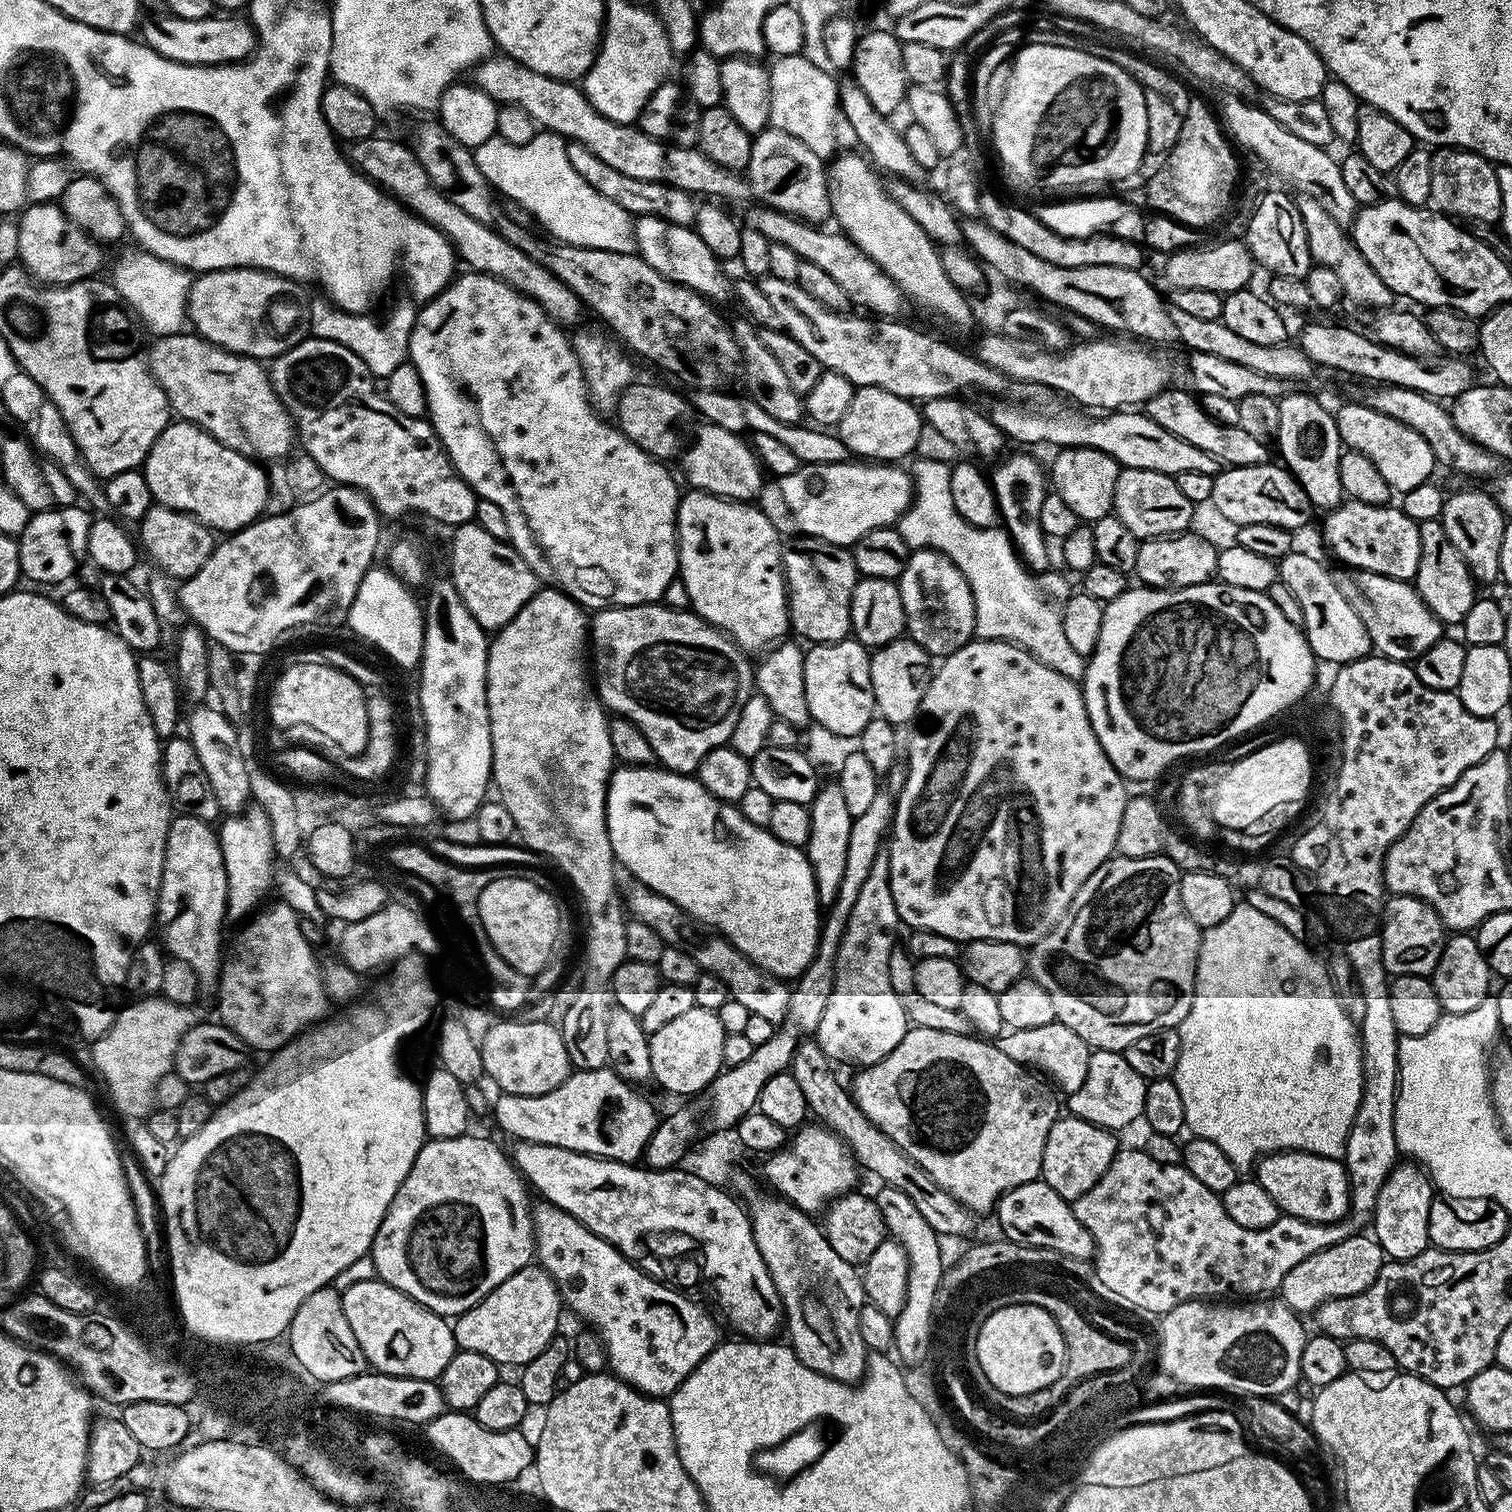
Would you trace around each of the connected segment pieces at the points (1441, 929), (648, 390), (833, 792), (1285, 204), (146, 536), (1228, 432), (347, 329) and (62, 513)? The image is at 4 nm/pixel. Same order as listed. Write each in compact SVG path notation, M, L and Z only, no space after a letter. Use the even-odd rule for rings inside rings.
M1392 896L1384 905L1384 923L1382 930L1382 962L1393 977L1426 976L1431 977L1432 971L1438 966L1438 958L1442 958L1446 929L1440 921L1440 915L1424 900L1413 896Z
M634 382L620 395L620 400L616 404L614 413L615 423L618 425L620 431L626 434L626 438L630 438L630 442L637 444L643 452L648 452L661 462L668 462L668 459L672 455L675 457L681 451L682 443L680 444L680 435L684 432L684 423L688 420L688 412L690 413L689 401L685 397L683 400L672 388L663 388L660 384L640 383Z
M838 782L821 783L816 790L816 796L810 805L810 838L806 845L806 855L816 883L816 897L820 900L821 909L831 908L836 901L838 890L842 886L842 876L845 873L847 850L850 843L850 832L854 817L846 806L842 795L842 786Z
M1269 190L1256 203L1246 233L1246 243L1252 251L1253 261L1259 267L1261 264L1272 276L1289 276L1303 280L1314 267L1310 246L1306 242L1306 226L1302 222L1302 214L1298 214L1295 199L1284 192Z
M153 503L150 510L138 522L140 536L138 544L144 552L157 564L163 575L176 582L183 582L189 576L198 574L202 566L206 566L206 558L216 548L218 543L213 529L207 528L200 520L195 520L190 514L167 508L158 503Z
M1169 386L1164 391L1154 394L1154 398L1147 400L1146 415L1154 422L1158 422L1162 430L1170 430L1170 434L1190 442L1190 446L1206 450L1224 466L1245 468L1251 464L1269 463L1269 445L1265 441L1246 434L1246 430L1242 430L1239 426L1222 426L1214 422L1214 418L1207 416L1200 408L1199 399L1191 391L1180 388Z
M410 298L400 300L388 312L388 321L379 324L375 315L358 312L344 312L327 299L312 300L311 335L317 340L338 342L338 346L346 346L346 350L354 350L362 362L366 362L373 377L383 378L394 371L397 366L408 360L408 343L412 328L416 324L417 303Z
M75 504L75 505L68 505L64 508L53 508L50 511L42 511L42 512L37 512L33 513L27 522L26 527L23 528L23 530L20 532L19 537L18 537L18 542L19 542L19 564L20 564L20 573L21 575L26 579L30 580L32 582L36 582L38 586L44 586L40 584L58 584L66 579L68 579L76 570L80 560L84 560L87 549L88 549L88 540L89 540L89 530L90 526L92 525L93 522L93 515L90 513L90 515L82 508L81 505Z

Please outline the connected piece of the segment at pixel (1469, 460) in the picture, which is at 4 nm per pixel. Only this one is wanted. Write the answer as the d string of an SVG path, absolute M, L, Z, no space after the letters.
M1382 384L1371 390L1373 392L1366 397L1368 407L1378 410L1382 414L1410 426L1410 430L1422 434L1423 440L1430 445L1430 450L1434 450L1434 458L1441 469L1449 468L1450 471L1458 472L1462 476L1493 475L1492 477L1495 477L1501 471L1502 461L1500 457L1466 438L1454 426L1451 411L1441 401L1422 394L1418 390L1410 390L1393 384Z

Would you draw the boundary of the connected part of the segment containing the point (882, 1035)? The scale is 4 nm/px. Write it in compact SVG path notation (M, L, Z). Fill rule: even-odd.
M887 847L879 848L869 874L858 890L857 901L847 920L842 942L835 962L835 984L831 996L826 1002L825 1013L816 1027L814 1039L819 1049L834 1062L854 1064L856 1068L868 1067L882 1060L890 1054L894 1047L902 1042L902 1038L909 1030L907 1007L903 999L893 990L890 984L890 951L896 947L896 936L901 929L900 915L894 905L894 896L889 884L889 852Z

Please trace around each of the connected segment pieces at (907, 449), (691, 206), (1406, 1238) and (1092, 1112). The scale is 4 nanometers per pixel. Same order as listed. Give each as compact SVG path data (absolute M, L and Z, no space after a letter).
M857 387L854 402L850 402L850 410L846 410L846 418L838 426L838 435L853 457L900 462L903 456L911 457L917 451L920 424L922 428L922 412L913 401L881 388Z
M569 143L568 157L570 166L574 166L574 170L578 170L578 174L582 174L582 178L586 178L586 182L590 182L590 186L594 186L598 194L602 194L602 198L610 198L610 202L622 206L622 210L631 212L633 217L657 216L671 224L695 225L698 204L692 193L683 192L669 184L626 178L626 174L621 174L619 170L606 166L602 158L594 158L594 154L590 154L590 150L586 150L581 144Z
M1400 1162L1393 1168L1378 1194L1378 1202L1372 1211L1370 1221L1374 1238L1380 1243L1388 1260L1409 1260L1418 1258L1430 1246L1430 1206L1434 1185L1427 1172L1415 1162Z
M1095 1049L1089 1058L1085 1081L1078 1090L1067 1093L1067 1111L1099 1128L1128 1128L1144 1114L1144 1099L1148 1085L1126 1062L1123 1052Z

